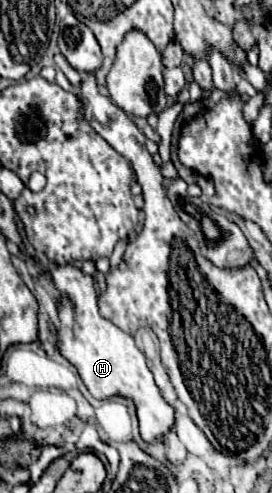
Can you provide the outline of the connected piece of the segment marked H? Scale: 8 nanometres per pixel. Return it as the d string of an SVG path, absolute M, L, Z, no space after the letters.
M35 261L39 273L49 273L55 287L61 291L63 301L59 305L59 351L65 359L69 359L83 383L87 385L89 393L95 399L109 399L109 397L125 397L135 403L137 419L139 419L139 433L145 443L155 443L159 437L165 437L175 427L175 409L163 399L159 387L153 381L153 373L149 371L143 353L137 349L131 335L121 331L109 319L103 319L97 311L97 289L95 281L89 275L83 275L79 267L73 265L45 265L43 261Z

